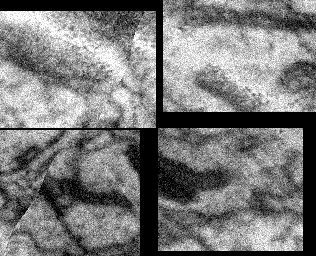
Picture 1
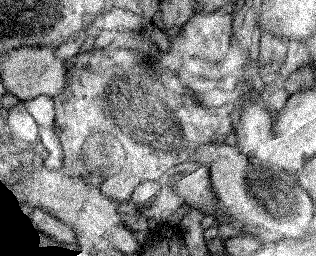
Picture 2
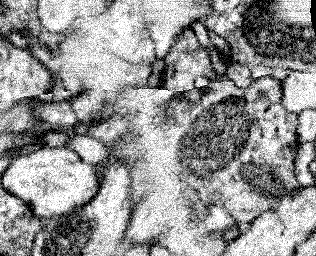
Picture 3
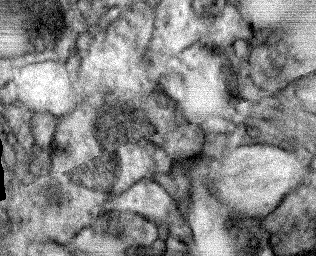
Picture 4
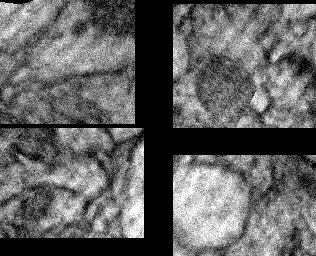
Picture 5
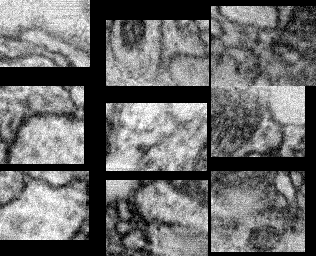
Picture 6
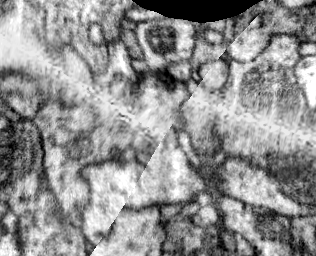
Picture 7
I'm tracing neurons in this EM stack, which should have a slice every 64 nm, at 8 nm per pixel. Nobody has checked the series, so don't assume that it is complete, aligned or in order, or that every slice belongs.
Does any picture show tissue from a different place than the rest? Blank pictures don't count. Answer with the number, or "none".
1

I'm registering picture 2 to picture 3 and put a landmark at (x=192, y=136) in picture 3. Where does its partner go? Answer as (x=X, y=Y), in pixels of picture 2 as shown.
(x=165, y=113)

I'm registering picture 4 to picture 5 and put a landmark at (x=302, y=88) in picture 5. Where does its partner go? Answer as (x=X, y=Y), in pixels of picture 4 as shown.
(x=217, y=68)

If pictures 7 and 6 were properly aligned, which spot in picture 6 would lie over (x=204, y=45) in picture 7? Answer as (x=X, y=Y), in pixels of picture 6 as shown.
(x=170, y=34)

